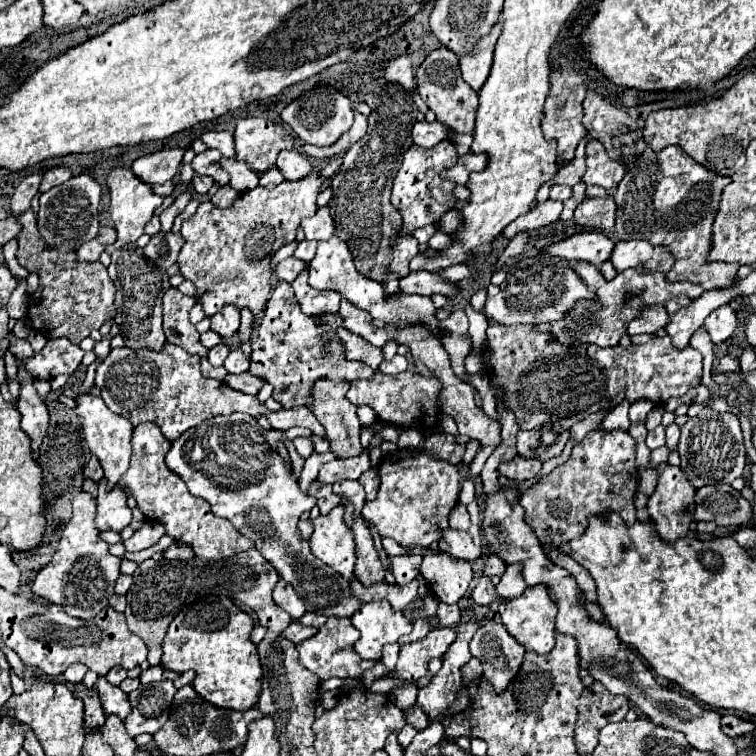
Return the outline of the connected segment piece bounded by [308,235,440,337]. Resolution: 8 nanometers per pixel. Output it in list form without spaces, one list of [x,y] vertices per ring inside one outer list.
[[[336,235],[330,237],[328,241],[320,241],[318,243],[318,251],[316,257],[310,261],[310,279],[308,283],[314,289],[332,289],[338,291],[346,301],[354,303],[356,307],[368,311],[374,319],[380,319],[384,323],[398,323],[400,327],[408,327],[408,325],[426,325],[434,331],[434,335],[440,337],[440,329],[438,329],[438,319],[434,317],[434,303],[430,301],[430,297],[422,297],[422,295],[392,295],[388,297],[382,283],[370,281],[366,277],[362,277],[352,261],[350,249],[346,247],[346,243],[342,243]]]

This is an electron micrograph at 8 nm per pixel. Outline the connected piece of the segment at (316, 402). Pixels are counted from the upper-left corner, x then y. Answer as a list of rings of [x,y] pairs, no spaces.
[[[318,379],[318,383],[314,383],[312,387],[312,401],[308,403],[308,409],[318,417],[318,421],[324,425],[326,429],[326,439],[330,443],[330,451],[340,457],[356,457],[362,453],[362,445],[360,445],[360,421],[356,417],[356,405],[352,405],[346,399],[346,391],[348,385],[336,385],[334,381],[328,379]]]

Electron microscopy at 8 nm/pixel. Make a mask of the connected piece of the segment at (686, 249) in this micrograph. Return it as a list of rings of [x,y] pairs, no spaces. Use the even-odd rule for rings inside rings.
[[[666,147],[658,153],[646,149],[618,183],[618,191],[614,195],[618,205],[614,239],[646,239],[652,245],[666,245],[676,259],[676,265],[666,273],[668,281],[688,281],[704,289],[730,287],[736,281],[740,265],[706,261],[712,245],[712,223],[718,211],[720,193],[728,183],[730,177],[710,173],[678,147]]]

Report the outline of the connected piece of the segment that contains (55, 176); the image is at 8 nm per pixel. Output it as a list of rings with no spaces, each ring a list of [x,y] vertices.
[[[54,167],[54,169],[50,169],[50,171],[46,171],[44,173],[44,179],[42,179],[42,183],[40,183],[40,193],[44,193],[44,191],[48,191],[48,189],[52,189],[52,187],[56,187],[56,185],[62,185],[66,179],[70,179],[72,177],[72,171],[68,169],[68,167]]]

